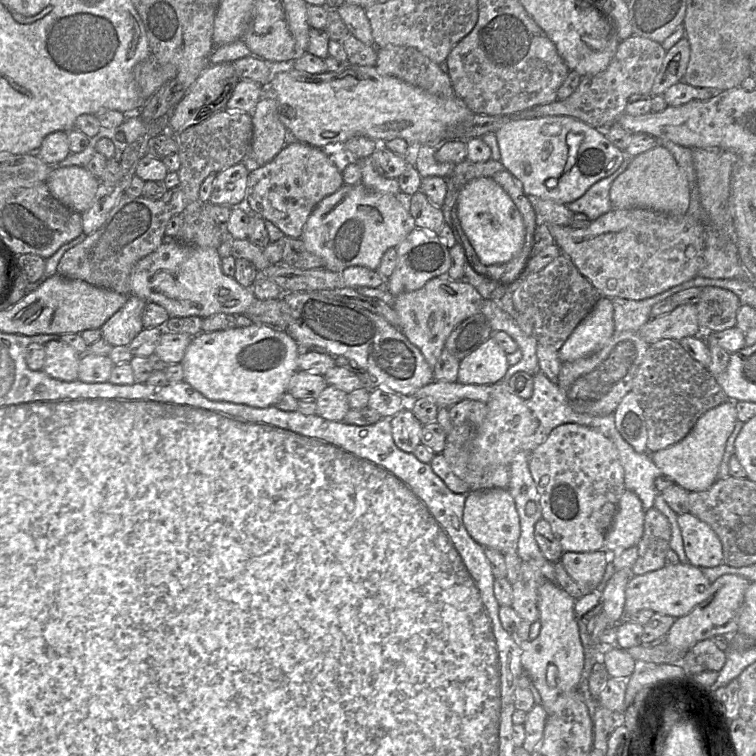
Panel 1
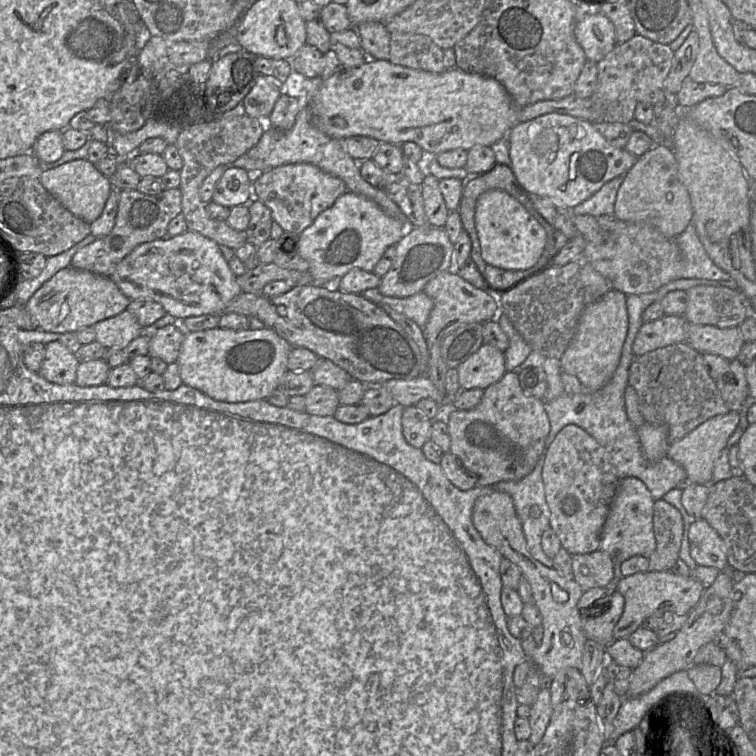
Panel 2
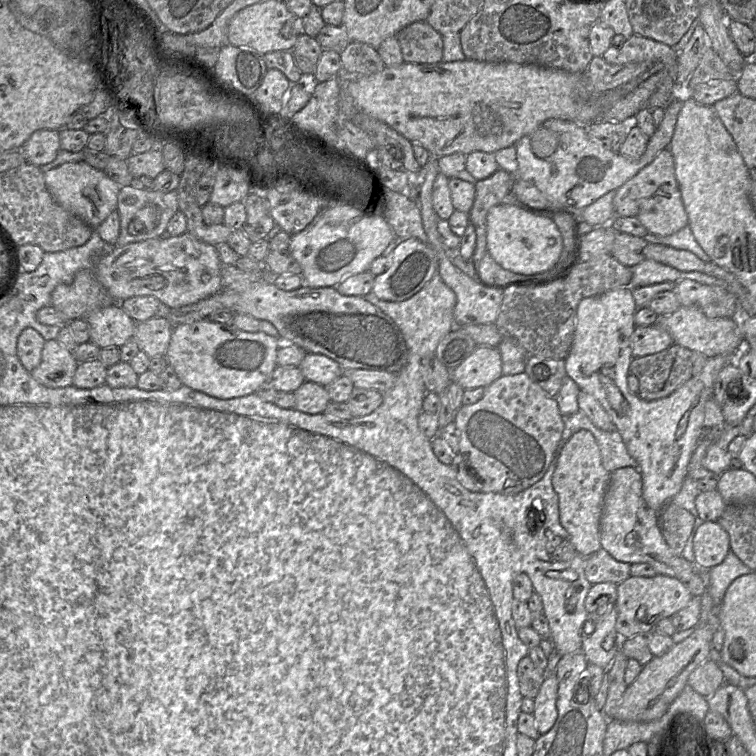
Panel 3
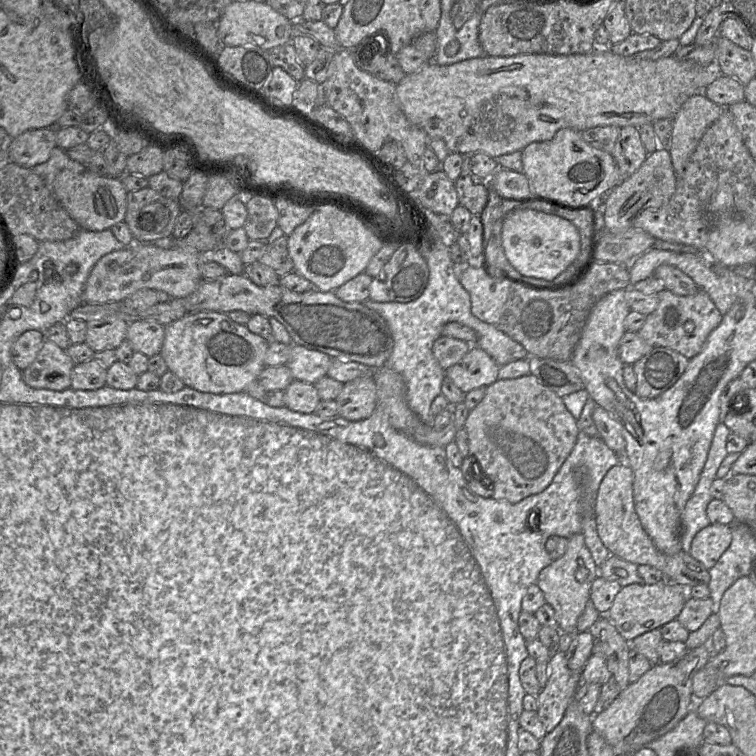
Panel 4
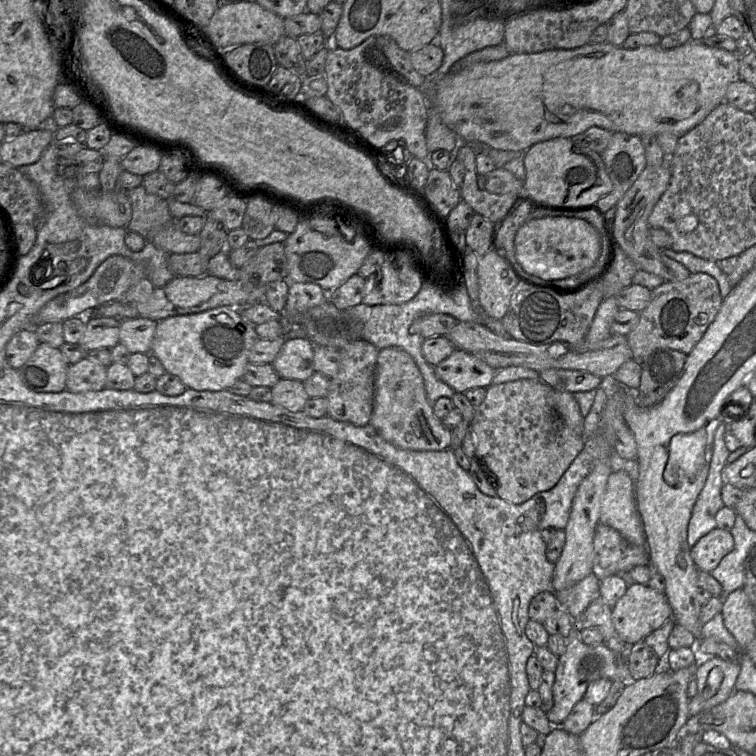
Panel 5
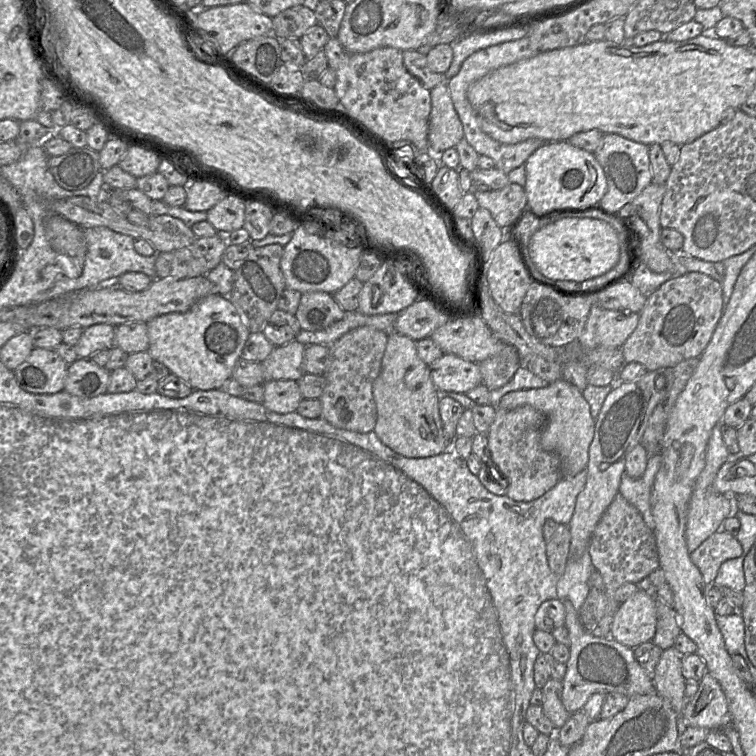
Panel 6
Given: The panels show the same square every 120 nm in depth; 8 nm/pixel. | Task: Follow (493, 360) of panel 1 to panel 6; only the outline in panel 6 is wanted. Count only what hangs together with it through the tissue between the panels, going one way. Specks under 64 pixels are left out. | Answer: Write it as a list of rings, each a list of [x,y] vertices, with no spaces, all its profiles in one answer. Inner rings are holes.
[[[443,354],[428,366],[439,392],[466,393],[482,383],[479,365],[454,354]]]

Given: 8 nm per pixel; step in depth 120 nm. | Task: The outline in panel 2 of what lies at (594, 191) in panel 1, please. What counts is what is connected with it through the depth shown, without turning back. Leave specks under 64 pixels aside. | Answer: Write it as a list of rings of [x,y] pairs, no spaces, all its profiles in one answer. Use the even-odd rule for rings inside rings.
[[[620,175],[605,183],[591,197],[572,208],[573,215],[601,216],[614,214],[617,191],[626,175]]]

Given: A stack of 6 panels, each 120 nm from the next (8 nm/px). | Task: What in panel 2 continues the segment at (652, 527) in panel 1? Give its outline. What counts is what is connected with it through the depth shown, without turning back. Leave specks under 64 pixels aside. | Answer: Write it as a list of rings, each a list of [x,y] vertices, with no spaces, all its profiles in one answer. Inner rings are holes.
[[[662,498],[653,505],[656,547],[648,557],[648,571],[671,571],[679,558],[683,538],[683,518],[679,510]]]

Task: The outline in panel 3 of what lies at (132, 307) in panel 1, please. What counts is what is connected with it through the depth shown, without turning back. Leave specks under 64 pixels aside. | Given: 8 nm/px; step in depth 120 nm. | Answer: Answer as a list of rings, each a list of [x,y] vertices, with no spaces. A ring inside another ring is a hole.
[[[120,303],[96,310],[85,319],[89,324],[89,342],[101,349],[120,348],[134,337],[137,324],[125,313]]]

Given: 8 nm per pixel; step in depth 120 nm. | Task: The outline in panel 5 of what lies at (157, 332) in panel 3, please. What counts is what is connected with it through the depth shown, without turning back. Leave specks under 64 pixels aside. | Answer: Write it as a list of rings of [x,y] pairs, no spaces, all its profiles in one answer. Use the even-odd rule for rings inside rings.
[[[142,317],[123,320],[120,324],[120,344],[131,354],[150,354],[156,326],[156,321]]]

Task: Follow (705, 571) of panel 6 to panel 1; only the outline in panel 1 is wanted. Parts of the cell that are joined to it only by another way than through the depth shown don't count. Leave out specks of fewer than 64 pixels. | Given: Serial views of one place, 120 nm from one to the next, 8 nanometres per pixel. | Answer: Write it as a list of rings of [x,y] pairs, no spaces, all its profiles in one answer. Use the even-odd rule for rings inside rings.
[[[689,512],[677,515],[677,523],[690,564],[703,568],[723,563],[721,541],[708,524]]]

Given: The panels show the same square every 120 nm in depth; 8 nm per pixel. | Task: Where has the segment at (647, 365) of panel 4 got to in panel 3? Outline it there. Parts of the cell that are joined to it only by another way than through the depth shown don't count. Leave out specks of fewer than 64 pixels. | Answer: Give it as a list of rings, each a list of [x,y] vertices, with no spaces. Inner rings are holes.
[[[672,344],[658,353],[632,358],[629,371],[639,381],[638,395],[644,400],[653,401],[669,396],[686,381],[698,374],[704,367],[706,360],[707,357],[700,352]]]

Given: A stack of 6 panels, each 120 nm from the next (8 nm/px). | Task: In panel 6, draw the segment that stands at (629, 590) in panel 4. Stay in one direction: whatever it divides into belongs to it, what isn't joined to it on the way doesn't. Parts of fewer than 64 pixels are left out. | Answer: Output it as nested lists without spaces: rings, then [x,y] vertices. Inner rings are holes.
[[[639,587],[618,606],[611,623],[610,637],[634,649],[652,641],[656,633],[656,623],[655,598]]]

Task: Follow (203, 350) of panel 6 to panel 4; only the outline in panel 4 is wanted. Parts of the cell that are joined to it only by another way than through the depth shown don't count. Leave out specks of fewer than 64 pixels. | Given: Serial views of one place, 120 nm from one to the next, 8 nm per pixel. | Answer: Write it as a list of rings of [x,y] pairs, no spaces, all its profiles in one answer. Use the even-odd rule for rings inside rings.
[[[200,311],[165,326],[161,357],[168,369],[185,386],[213,394],[238,393],[245,390],[265,367],[264,357],[269,341],[252,333],[246,325],[237,324],[222,312]]]

